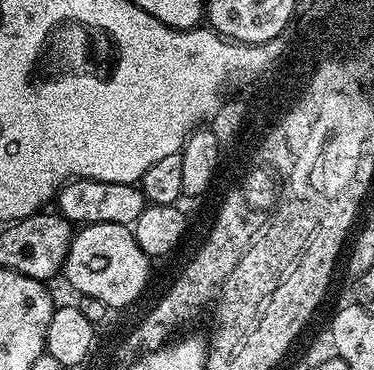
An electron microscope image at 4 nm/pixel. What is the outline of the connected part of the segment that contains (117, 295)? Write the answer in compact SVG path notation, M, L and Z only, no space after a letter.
M87 224L74 233L70 253L66 255L64 277L79 292L79 297L91 296L117 310L134 304L142 296L150 280L151 257L140 246L134 229L128 224Z

